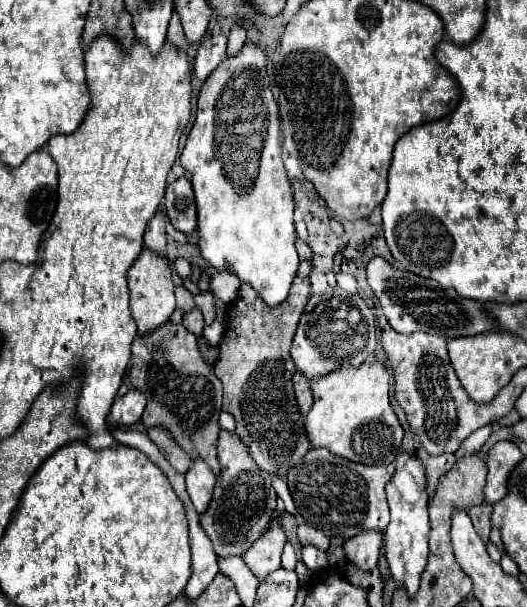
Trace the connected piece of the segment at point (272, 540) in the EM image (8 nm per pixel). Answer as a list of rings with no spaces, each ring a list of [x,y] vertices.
[[[274,526],[274,530],[270,530],[270,534],[266,534],[266,538],[256,540],[254,546],[250,550],[246,550],[246,554],[242,556],[246,566],[250,568],[250,572],[260,582],[270,572],[280,568],[280,554],[282,554],[284,544],[286,544],[284,528],[282,526]]]

